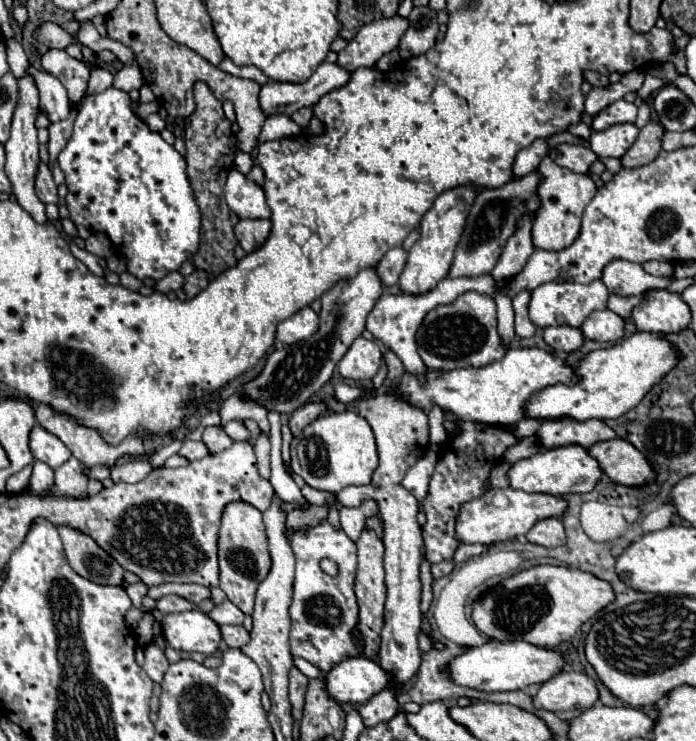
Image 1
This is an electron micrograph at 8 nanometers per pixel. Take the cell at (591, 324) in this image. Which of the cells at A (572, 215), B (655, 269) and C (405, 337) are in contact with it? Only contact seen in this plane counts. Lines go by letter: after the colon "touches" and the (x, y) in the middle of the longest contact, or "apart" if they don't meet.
A: apart
B: apart
C: apart

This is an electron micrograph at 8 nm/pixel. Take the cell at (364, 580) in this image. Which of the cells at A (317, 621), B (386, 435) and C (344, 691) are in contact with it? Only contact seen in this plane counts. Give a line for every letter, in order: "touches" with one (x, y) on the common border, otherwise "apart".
A: touches (356, 598)
B: touches (385, 596)
C: touches (369, 656)

